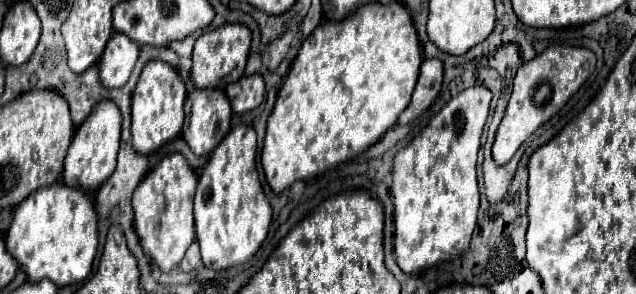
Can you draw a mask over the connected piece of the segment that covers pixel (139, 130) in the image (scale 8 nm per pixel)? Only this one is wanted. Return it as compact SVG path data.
M149 61L143 67L137 87L133 91L133 105L131 105L131 135L135 149L141 151L141 155L157 151L159 147L163 147L167 141L175 139L181 133L185 121L185 109L183 109L185 99L187 99L185 83L171 65L163 61Z

